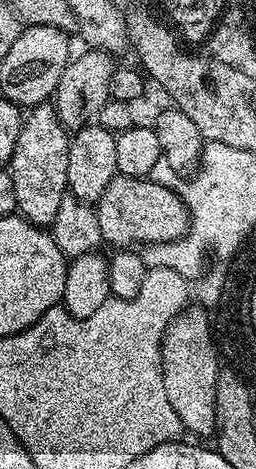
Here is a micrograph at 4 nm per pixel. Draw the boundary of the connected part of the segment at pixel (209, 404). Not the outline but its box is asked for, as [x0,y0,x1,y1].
[162,312,220,437]

